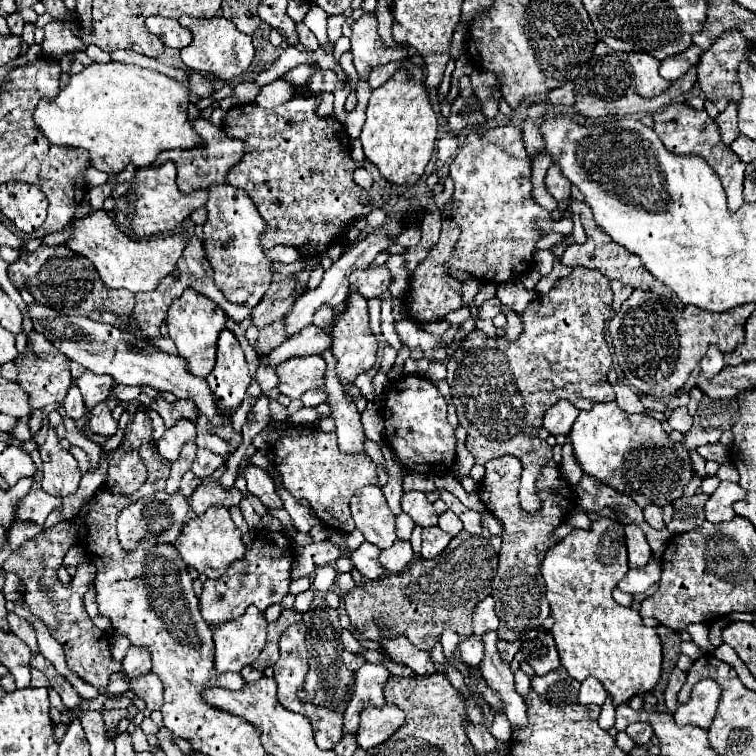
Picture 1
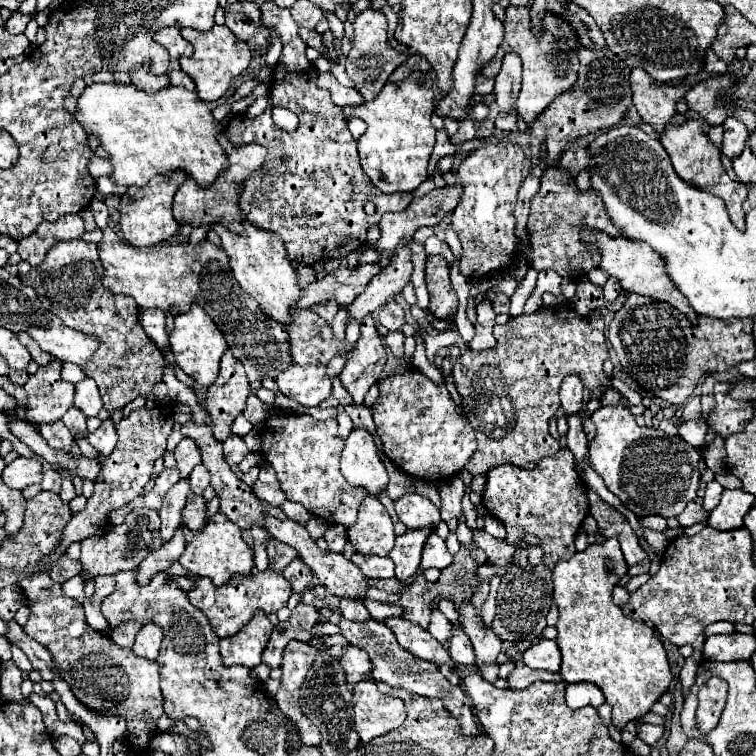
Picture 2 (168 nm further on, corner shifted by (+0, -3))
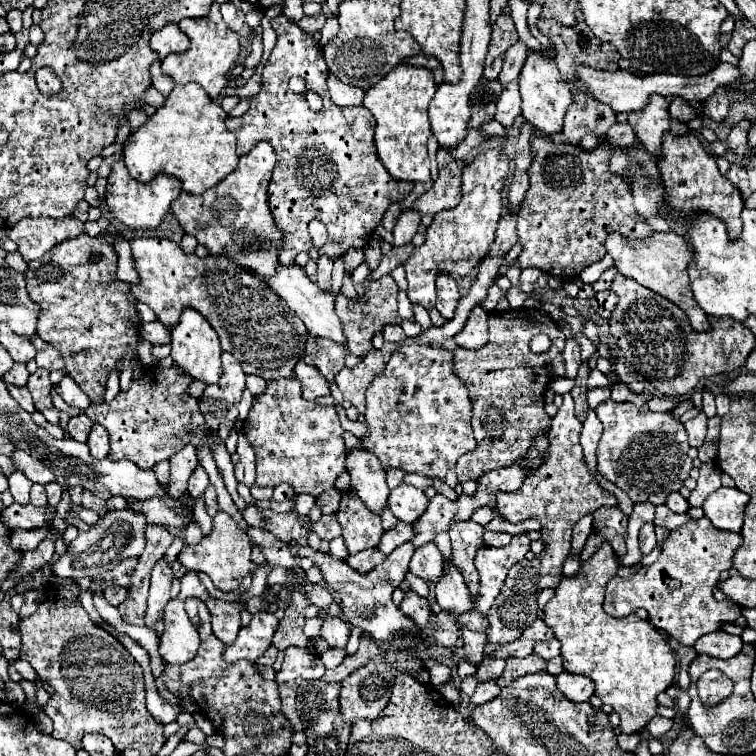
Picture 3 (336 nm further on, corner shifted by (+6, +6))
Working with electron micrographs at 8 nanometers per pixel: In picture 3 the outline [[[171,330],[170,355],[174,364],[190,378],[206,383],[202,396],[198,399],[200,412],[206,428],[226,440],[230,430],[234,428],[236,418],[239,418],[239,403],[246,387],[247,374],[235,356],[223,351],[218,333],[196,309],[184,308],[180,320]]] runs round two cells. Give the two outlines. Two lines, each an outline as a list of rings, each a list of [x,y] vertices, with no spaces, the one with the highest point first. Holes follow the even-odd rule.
[[[184,308],[172,330],[170,347],[172,359],[178,368],[190,378],[200,380],[207,385],[217,383],[222,376],[221,353],[223,349],[216,330],[208,323],[206,318],[192,308]]]
[[[227,351],[221,353],[222,376],[217,383],[207,385],[198,404],[206,428],[226,440],[239,418],[239,403],[245,390],[245,378],[240,363]]]

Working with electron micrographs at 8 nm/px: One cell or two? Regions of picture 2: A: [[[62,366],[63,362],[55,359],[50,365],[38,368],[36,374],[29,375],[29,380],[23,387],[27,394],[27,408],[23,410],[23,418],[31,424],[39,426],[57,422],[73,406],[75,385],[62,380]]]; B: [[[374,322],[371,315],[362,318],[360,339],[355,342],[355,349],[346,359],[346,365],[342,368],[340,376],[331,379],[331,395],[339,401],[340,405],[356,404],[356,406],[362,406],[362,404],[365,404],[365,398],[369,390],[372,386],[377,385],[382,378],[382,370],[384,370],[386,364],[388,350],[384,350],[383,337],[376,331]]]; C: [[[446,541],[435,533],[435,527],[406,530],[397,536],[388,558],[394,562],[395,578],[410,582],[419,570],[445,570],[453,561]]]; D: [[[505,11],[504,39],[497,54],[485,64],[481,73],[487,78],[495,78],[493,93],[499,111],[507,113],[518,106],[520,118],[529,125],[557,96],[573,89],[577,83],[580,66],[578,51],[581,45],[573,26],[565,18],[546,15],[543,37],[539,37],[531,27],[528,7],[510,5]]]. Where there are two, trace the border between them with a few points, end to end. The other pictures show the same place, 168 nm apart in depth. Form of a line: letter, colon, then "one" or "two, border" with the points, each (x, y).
A: one
B: two, border (339, 377), (340, 384), (347, 391), (353, 403)
C: two, border (434, 533), (426, 539), (422, 548), (418, 564), (419, 569)
D: two, border (495, 77), (501, 59), (509, 51), (520, 58), (522, 79), (517, 105)

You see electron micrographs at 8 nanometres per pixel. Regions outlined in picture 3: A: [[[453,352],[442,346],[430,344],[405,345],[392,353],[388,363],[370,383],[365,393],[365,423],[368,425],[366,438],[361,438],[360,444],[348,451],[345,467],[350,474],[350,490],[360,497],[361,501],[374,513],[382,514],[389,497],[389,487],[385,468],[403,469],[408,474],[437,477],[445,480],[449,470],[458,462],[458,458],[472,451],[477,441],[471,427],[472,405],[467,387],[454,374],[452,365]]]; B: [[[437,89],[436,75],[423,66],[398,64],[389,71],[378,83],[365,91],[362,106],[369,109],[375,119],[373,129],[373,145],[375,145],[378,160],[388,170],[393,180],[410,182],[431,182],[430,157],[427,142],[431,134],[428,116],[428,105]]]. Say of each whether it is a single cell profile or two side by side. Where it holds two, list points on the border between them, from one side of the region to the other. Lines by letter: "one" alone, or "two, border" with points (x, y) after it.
A: two, border (360, 444), (367, 448), (384, 468)
B: one

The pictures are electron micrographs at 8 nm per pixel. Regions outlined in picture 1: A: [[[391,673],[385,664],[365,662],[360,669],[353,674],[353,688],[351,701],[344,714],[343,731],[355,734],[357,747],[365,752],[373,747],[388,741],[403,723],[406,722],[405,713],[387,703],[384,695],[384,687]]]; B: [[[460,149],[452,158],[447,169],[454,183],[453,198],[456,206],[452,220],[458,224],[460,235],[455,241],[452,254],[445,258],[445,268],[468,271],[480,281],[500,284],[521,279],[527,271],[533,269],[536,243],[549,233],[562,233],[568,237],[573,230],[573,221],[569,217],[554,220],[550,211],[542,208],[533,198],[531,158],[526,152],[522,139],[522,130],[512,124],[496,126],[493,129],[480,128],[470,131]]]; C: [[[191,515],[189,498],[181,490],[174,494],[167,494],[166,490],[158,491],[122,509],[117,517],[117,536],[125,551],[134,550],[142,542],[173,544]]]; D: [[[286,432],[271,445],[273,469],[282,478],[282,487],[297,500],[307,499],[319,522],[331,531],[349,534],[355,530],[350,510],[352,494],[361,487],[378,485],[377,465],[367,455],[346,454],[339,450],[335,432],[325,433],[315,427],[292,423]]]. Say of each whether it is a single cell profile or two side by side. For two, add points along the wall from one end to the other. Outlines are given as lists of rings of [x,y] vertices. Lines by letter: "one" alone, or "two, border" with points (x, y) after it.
A: two, border (387, 704), (366, 706), (358, 714), (358, 725), (355, 734)
B: one
C: one
D: one

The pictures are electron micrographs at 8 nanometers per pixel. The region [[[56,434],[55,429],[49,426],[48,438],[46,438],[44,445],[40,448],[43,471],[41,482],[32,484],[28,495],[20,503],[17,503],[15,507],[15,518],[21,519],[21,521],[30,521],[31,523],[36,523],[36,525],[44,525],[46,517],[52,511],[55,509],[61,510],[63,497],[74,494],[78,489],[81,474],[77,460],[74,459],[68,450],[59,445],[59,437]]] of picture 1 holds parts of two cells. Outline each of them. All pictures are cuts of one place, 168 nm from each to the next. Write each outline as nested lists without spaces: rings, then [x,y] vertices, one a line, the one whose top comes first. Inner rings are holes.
[[[49,426],[48,438],[40,448],[43,471],[40,484],[48,494],[63,498],[77,491],[81,474],[77,460],[59,445],[56,434],[55,429]]]
[[[40,483],[32,484],[28,495],[15,507],[15,518],[42,526],[52,511],[61,510],[62,503],[61,496],[48,494]]]

